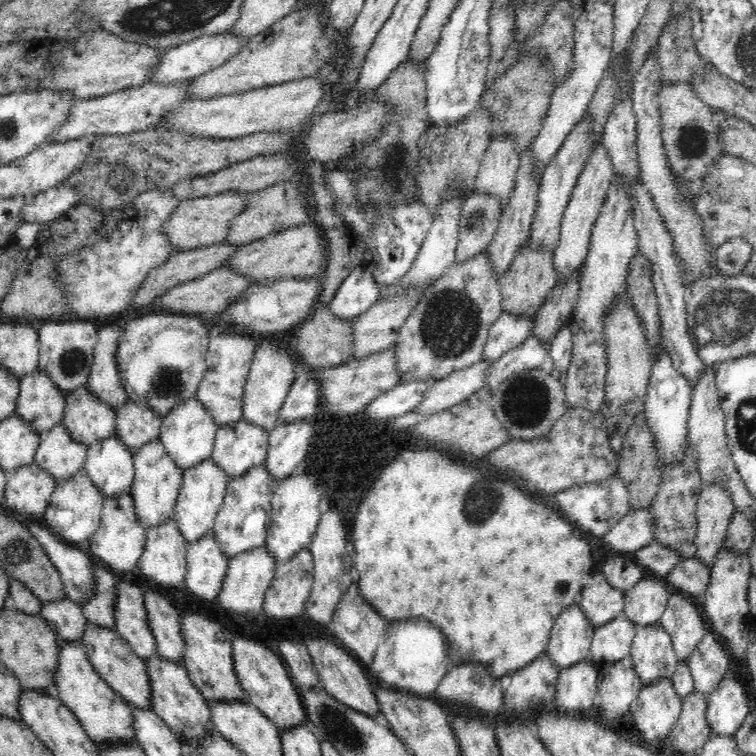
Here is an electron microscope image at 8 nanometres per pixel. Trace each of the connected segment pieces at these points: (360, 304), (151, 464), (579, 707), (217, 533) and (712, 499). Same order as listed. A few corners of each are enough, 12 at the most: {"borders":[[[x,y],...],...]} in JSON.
{"borders":[[[356,266],[335,292],[329,312],[355,319],[378,302],[369,270]],[[159,438],[133,456],[131,493],[145,528],[175,515],[183,470]],[[591,659],[561,669],[556,709],[592,715],[598,674]],[[229,479],[212,535],[228,557],[265,546],[276,480]],[[723,484],[702,485],[696,557],[712,569],[736,510]]]}

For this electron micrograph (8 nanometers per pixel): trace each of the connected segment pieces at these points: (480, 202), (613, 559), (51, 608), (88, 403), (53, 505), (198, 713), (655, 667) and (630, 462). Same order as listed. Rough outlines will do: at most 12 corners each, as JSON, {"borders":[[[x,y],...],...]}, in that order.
{"borders":[[[473,190],[461,208],[456,261],[488,248],[502,212]],[[612,554],[606,581],[622,593],[647,576],[629,555]],[[70,598],[43,603],[60,639],[82,644],[89,620]],[[86,386],[68,392],[61,423],[89,446],[115,434],[116,411]],[[80,468],[57,483],[42,524],[64,543],[90,540],[105,499]],[[143,660],[151,709],[180,736],[214,732],[209,702],[182,663]],[[660,621],[636,627],[633,667],[643,685],[679,663]],[[645,411],[622,437],[616,472],[632,509],[647,508],[661,483]]]}

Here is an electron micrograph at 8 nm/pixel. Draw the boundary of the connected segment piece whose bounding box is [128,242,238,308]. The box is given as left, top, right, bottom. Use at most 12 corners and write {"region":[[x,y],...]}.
{"region":[[219,242],[174,252],[153,268],[128,308],[222,267],[238,248]]}

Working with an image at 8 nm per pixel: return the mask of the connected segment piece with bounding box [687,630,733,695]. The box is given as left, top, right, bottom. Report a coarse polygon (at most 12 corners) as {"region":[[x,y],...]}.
{"region":[[708,630],[687,660],[695,691],[709,695],[732,662]]}

